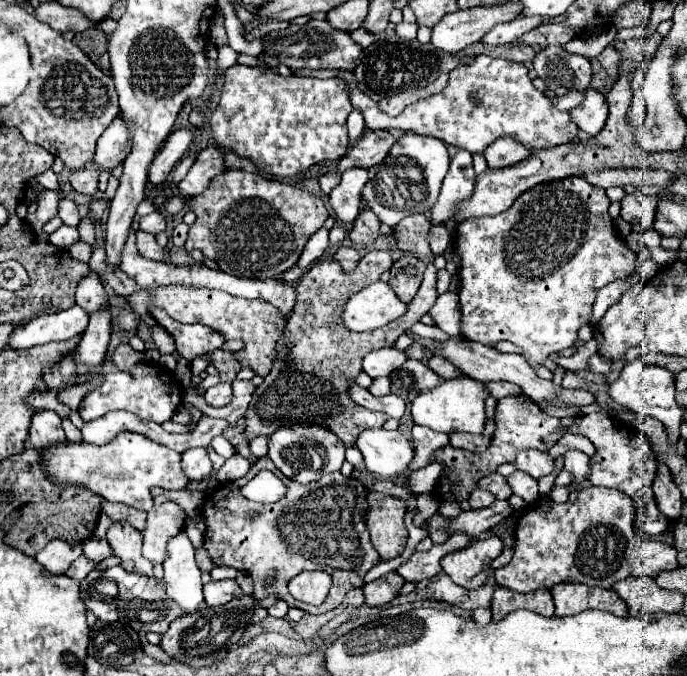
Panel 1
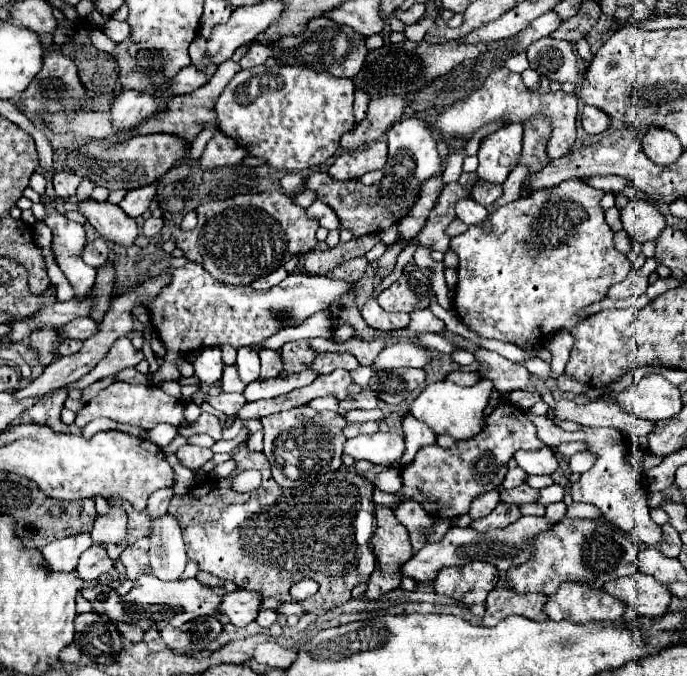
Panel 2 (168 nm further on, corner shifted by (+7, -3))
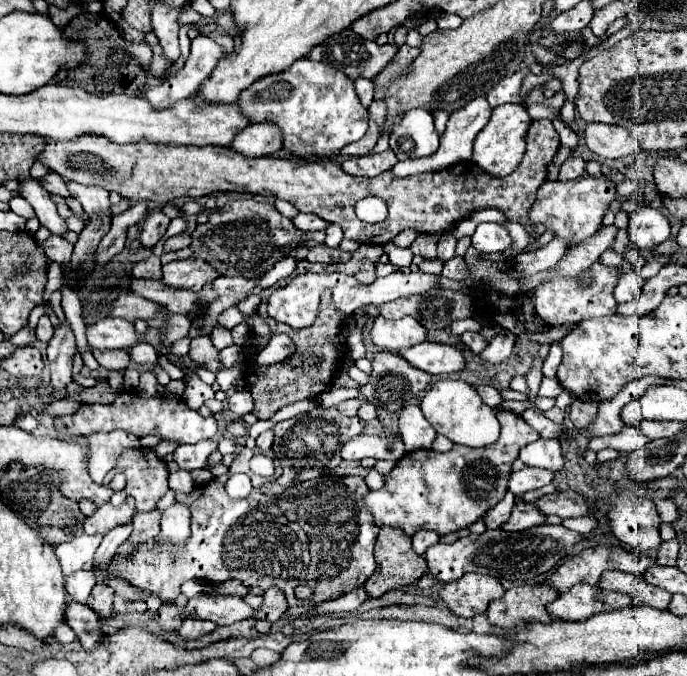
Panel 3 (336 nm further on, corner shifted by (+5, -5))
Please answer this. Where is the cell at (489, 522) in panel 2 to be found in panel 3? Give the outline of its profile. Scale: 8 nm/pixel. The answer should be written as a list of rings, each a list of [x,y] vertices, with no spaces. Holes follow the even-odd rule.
[[[518,502],[510,514],[510,520],[504,522],[500,528],[506,532],[520,532],[520,530],[528,530],[532,526],[544,524],[546,516],[542,512],[538,512],[538,508],[534,508],[532,504],[526,502]]]

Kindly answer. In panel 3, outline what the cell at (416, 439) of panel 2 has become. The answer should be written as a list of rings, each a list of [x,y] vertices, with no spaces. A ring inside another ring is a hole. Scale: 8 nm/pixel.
[[[420,406],[402,408],[398,424],[400,424],[400,436],[406,446],[406,452],[414,452],[414,450],[432,446],[436,432],[430,426],[430,422],[426,422]]]

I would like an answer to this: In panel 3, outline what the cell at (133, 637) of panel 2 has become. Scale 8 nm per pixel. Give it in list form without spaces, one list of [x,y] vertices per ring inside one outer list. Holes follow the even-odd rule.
[[[96,584],[92,588],[92,594],[88,598],[88,606],[100,616],[100,618],[112,618],[114,616],[114,606],[112,606],[112,596],[114,590],[106,584]]]

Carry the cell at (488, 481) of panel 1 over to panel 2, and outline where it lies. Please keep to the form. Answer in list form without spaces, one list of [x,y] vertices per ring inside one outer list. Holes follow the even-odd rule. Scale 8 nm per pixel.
[[[522,484],[518,488],[512,488],[512,490],[500,490],[500,498],[502,502],[508,502],[508,504],[516,504],[516,506],[522,506],[522,504],[534,504],[538,502],[540,494],[538,490],[530,488],[528,484]]]

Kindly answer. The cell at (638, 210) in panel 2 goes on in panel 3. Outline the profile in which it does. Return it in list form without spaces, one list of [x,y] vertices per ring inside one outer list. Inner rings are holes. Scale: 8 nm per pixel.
[[[642,206],[630,214],[628,232],[630,240],[638,248],[652,250],[670,238],[670,222],[660,210],[652,206]]]

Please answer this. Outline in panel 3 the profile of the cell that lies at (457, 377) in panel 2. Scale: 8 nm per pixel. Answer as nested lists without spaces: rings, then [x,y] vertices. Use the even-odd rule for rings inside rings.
[[[476,386],[476,392],[478,392],[480,398],[482,398],[488,406],[492,406],[492,408],[502,402],[500,392],[498,392],[496,388],[492,388],[492,386]]]

